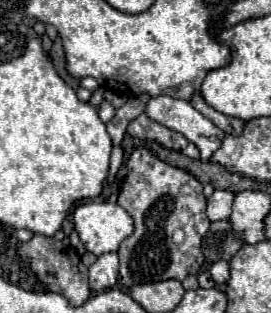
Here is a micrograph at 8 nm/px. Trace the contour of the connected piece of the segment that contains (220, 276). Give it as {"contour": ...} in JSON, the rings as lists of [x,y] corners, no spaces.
{"contour":[[[215,261],[209,271],[211,271],[211,277],[215,283],[221,285],[221,283],[229,281],[229,263],[227,261]]]}

